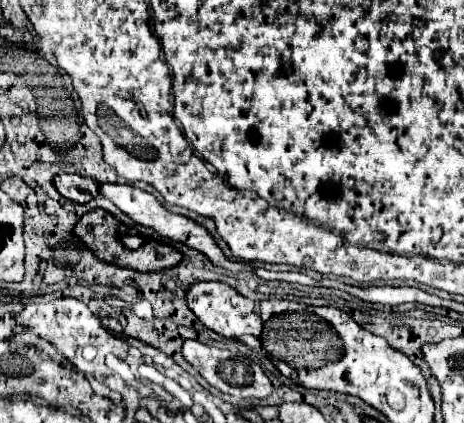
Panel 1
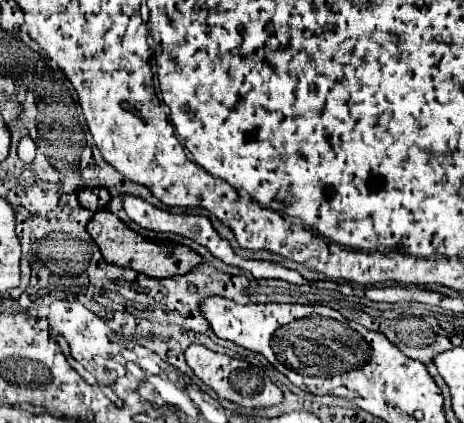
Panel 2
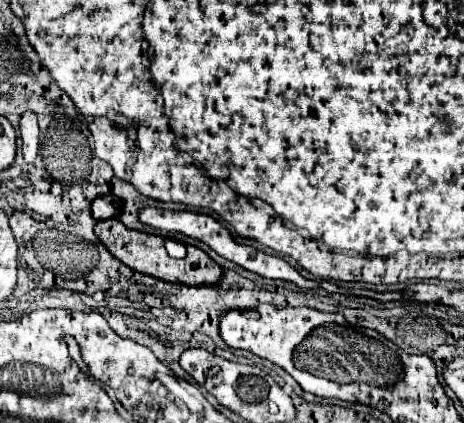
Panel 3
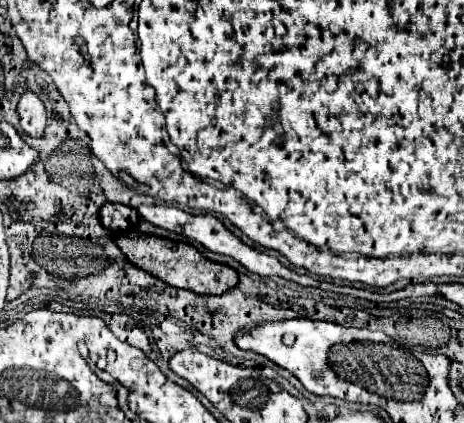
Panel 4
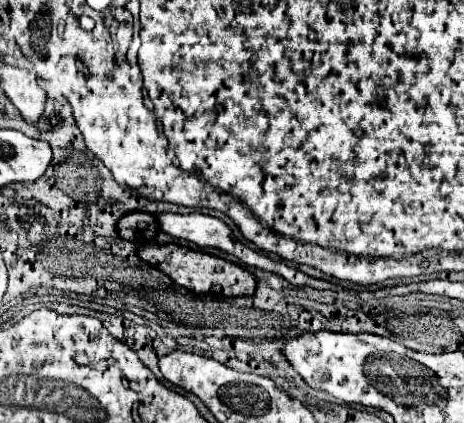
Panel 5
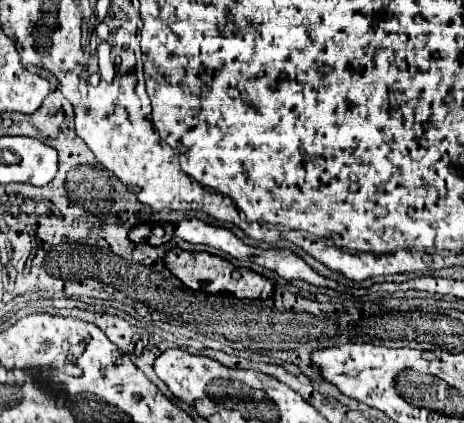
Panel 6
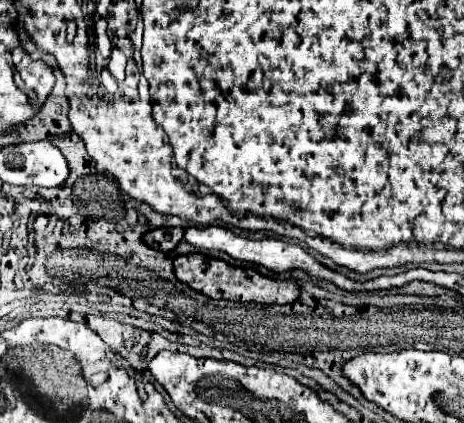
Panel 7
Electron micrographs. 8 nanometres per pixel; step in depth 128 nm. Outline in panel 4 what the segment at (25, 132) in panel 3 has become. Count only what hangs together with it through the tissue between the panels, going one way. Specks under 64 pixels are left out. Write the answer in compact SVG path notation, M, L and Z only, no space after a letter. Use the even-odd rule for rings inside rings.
M26 92L20 98L20 102L18 102L18 116L20 116L20 126L22 126L22 130L28 136L40 138L44 134L46 108L44 108L42 100L38 98L38 94Z

